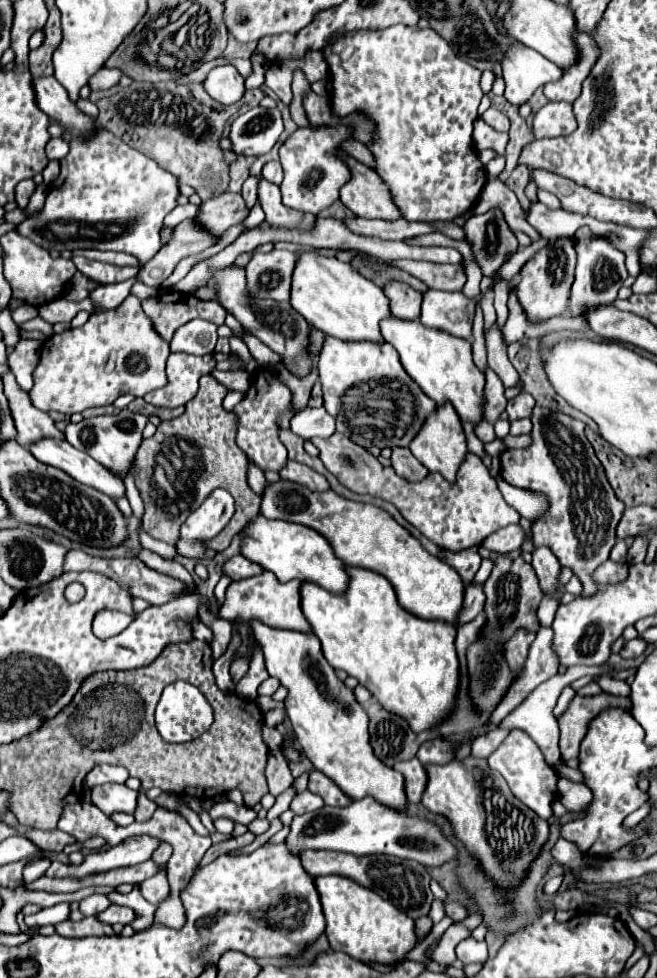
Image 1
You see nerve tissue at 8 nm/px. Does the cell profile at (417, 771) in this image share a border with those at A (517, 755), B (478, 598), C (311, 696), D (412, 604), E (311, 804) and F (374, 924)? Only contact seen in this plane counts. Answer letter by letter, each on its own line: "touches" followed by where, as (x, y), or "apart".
A: apart
B: apart
C: touches (403, 782)
D: apart
E: apart
F: apart

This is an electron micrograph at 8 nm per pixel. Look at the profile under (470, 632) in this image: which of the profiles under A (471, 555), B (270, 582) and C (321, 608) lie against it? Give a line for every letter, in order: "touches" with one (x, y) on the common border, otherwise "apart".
A: apart
B: apart
C: touches (454, 642)

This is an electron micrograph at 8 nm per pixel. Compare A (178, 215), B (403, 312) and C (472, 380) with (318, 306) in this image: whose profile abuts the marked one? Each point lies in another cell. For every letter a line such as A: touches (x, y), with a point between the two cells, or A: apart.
A: apart
B: touches (388, 301)
C: touches (380, 329)

